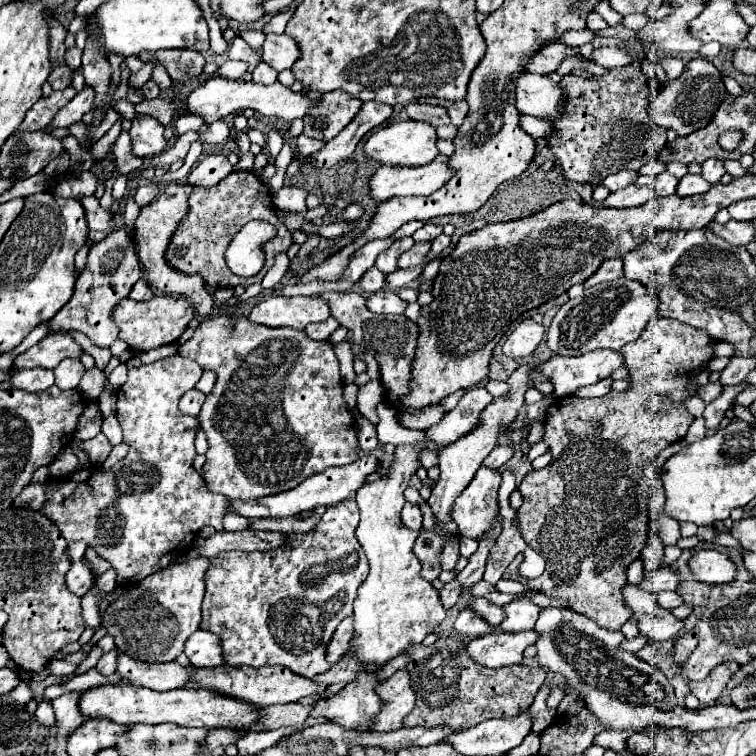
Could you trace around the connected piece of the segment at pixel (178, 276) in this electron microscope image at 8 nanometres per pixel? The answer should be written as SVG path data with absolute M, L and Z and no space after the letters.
M170 183L164 187L164 191L148 205L140 211L140 217L136 219L136 233L134 233L134 245L136 245L136 253L140 257L142 263L142 273L144 279L148 281L148 285L152 285L154 289L170 295L170 291L180 293L184 297L190 299L190 303L196 307L196 311L204 317L208 313L212 313L212 297L206 291L206 283L204 279L194 273L182 273L178 269L174 269L168 261L166 261L166 249L172 241L172 235L176 231L176 227L180 225L180 221L184 219L184 215L188 213L188 197L192 193L190 185L180 185L180 183Z

